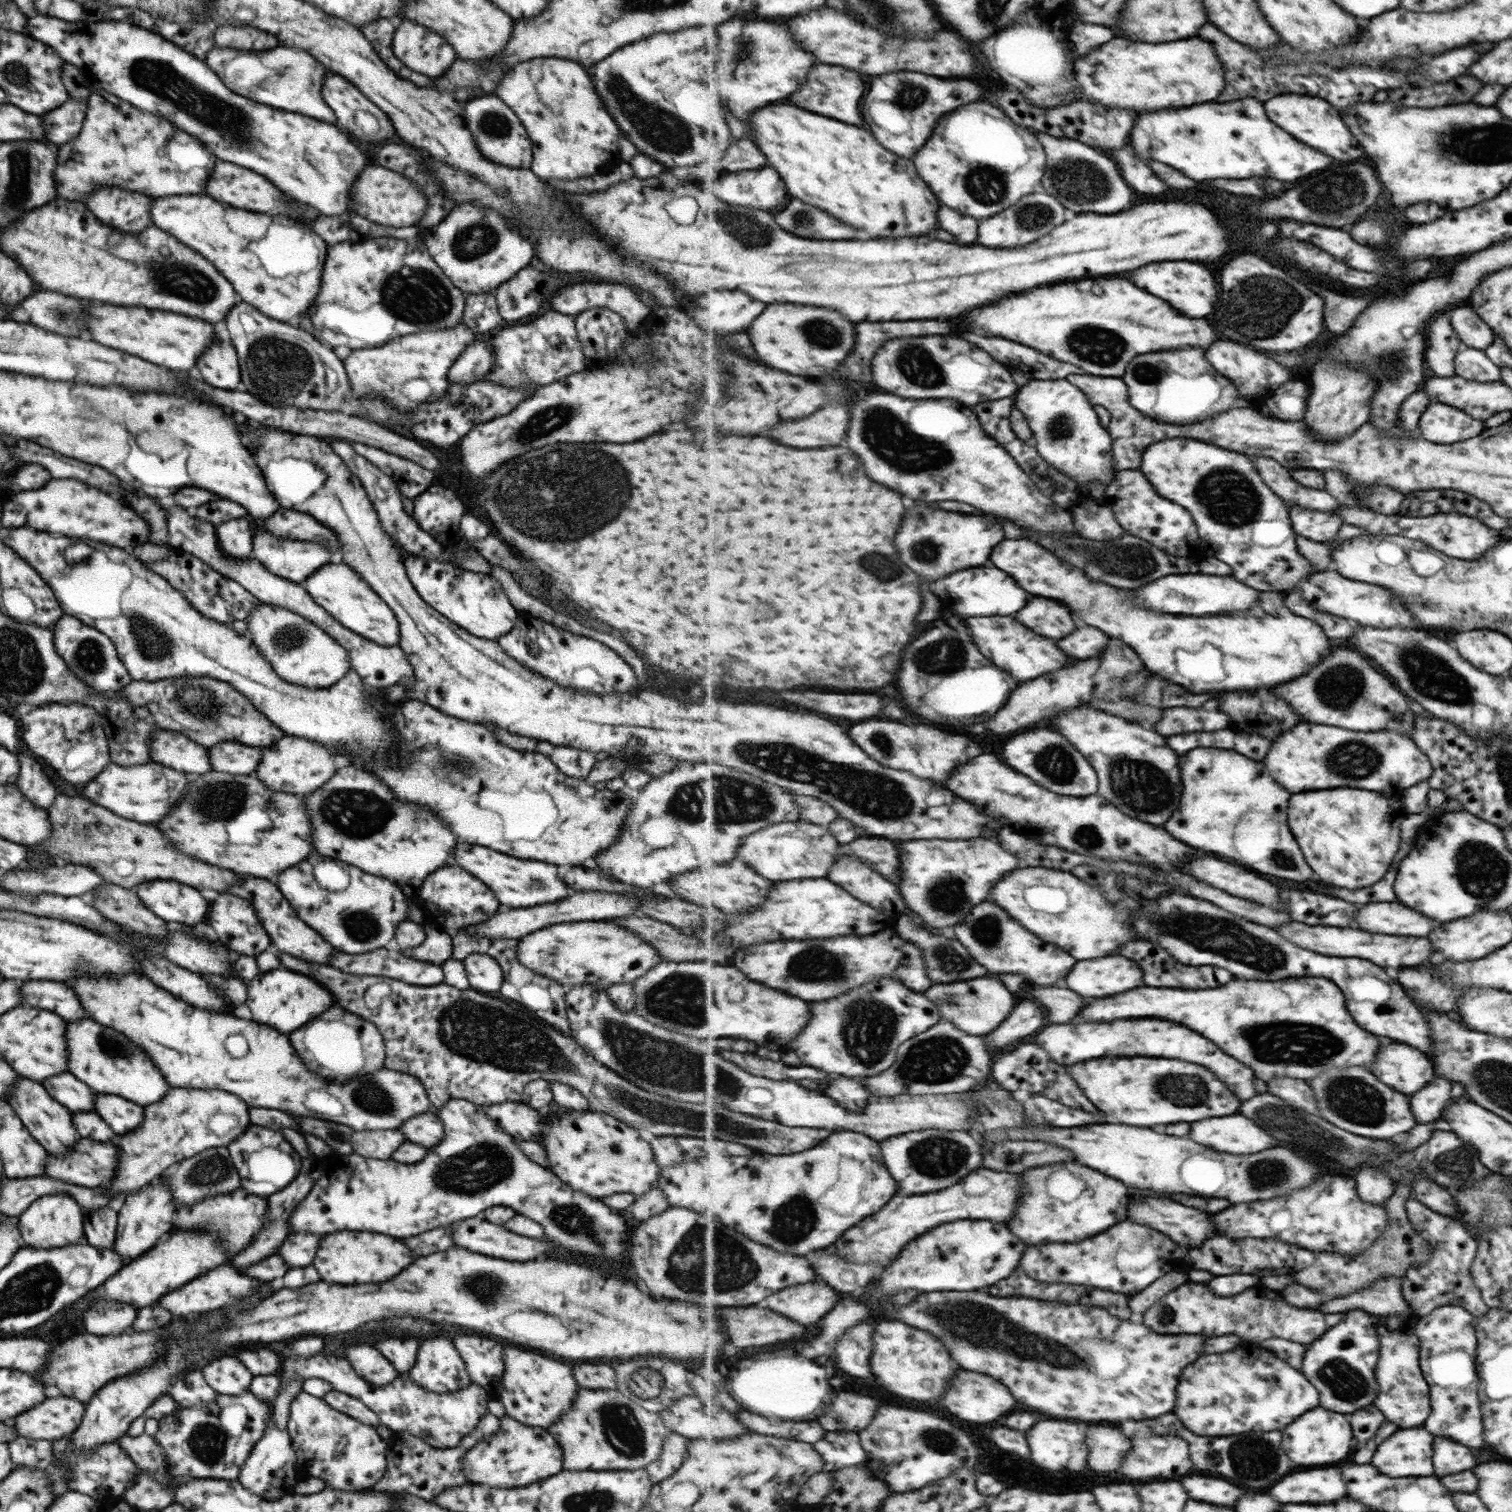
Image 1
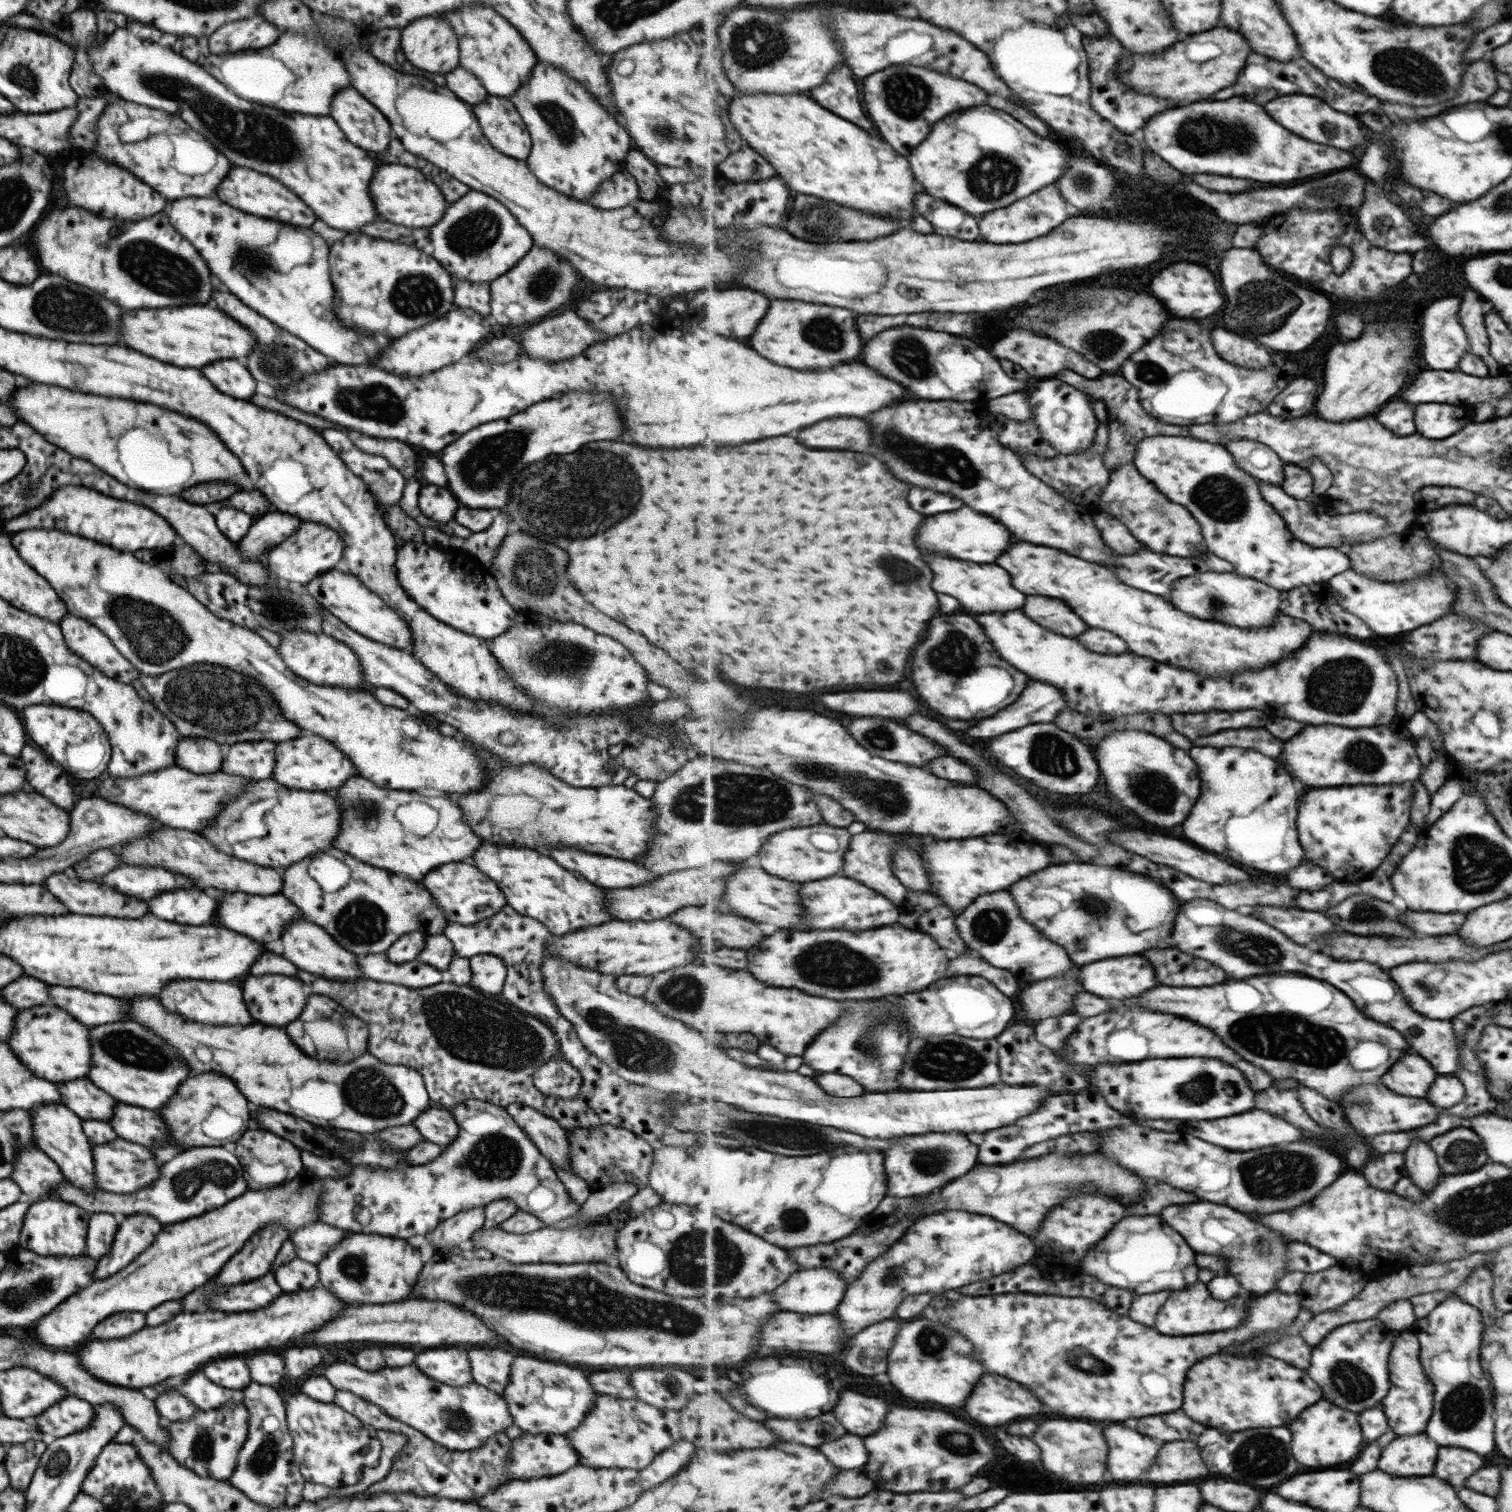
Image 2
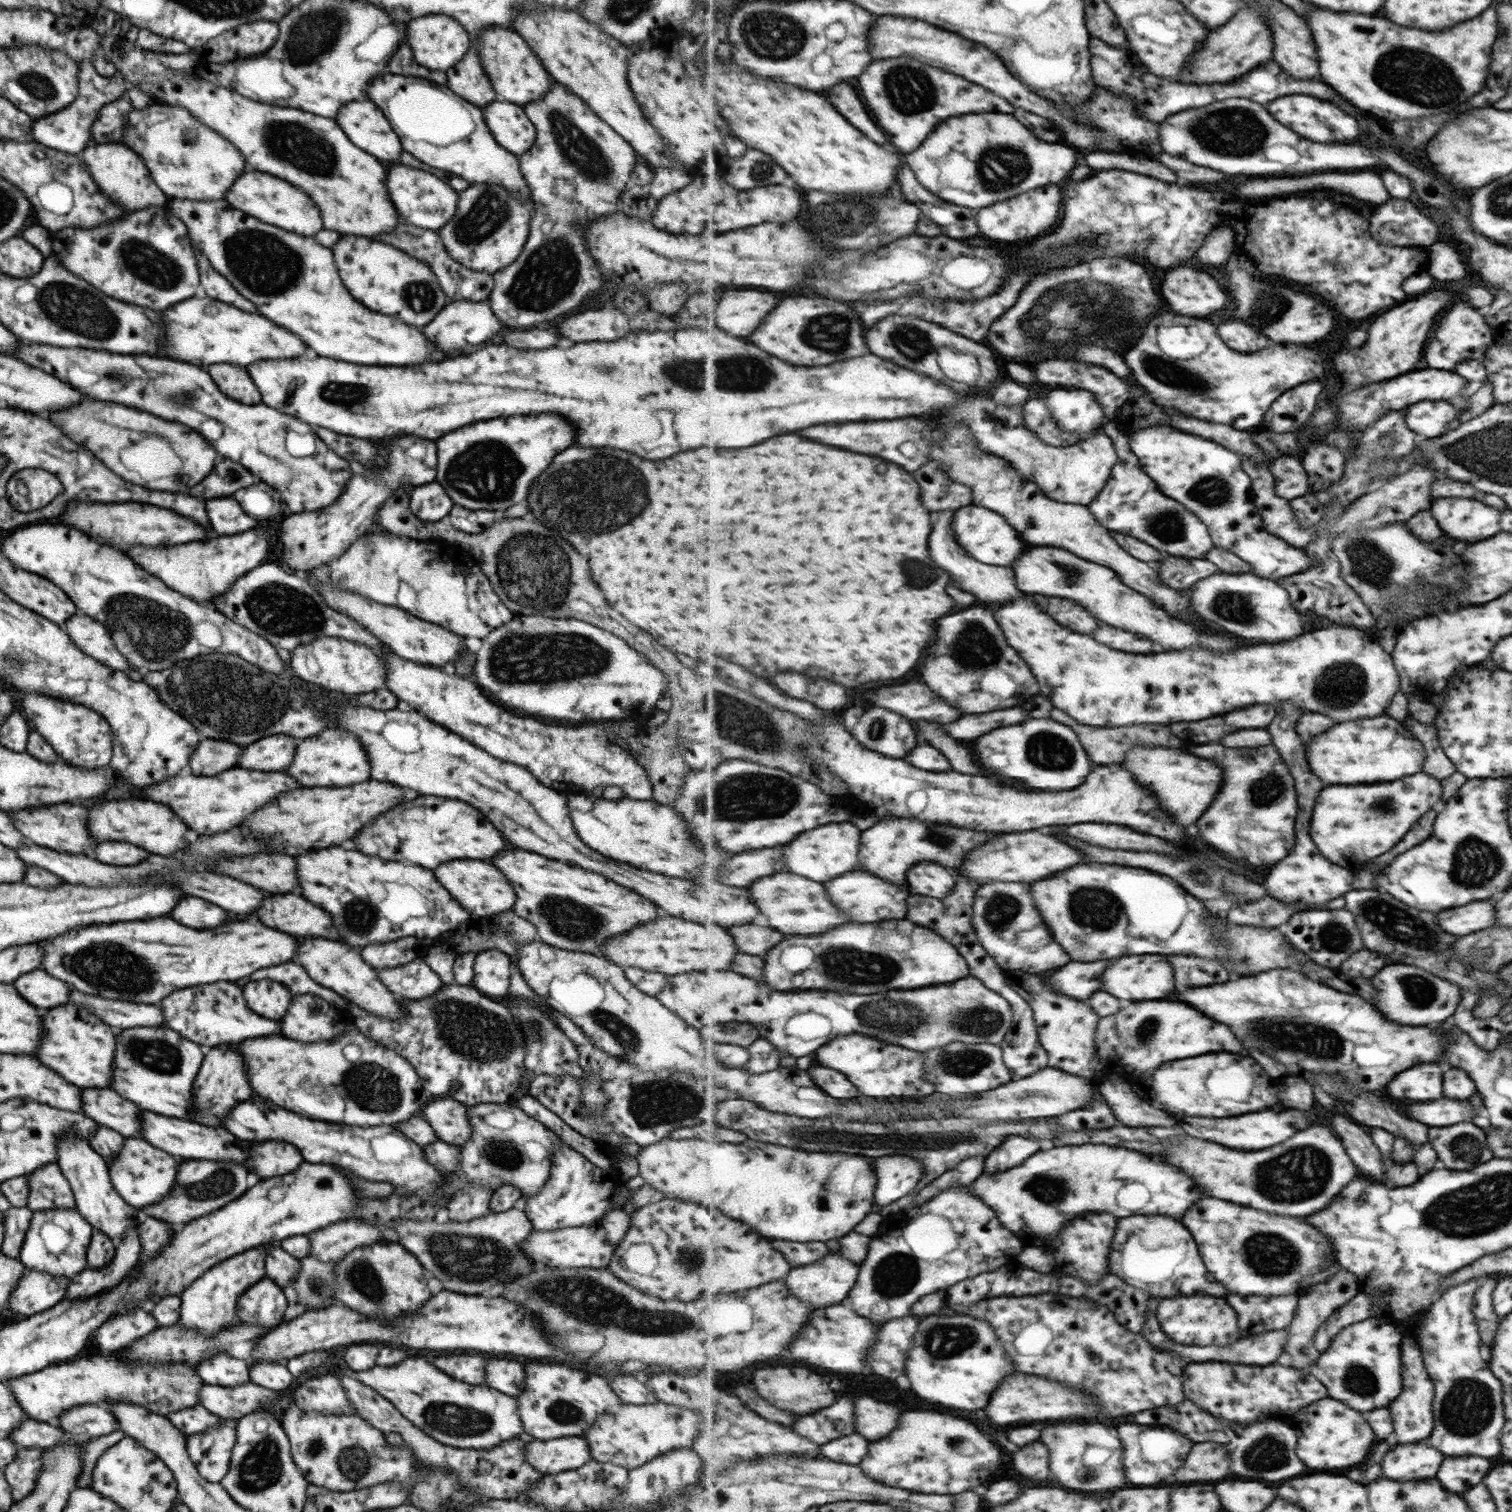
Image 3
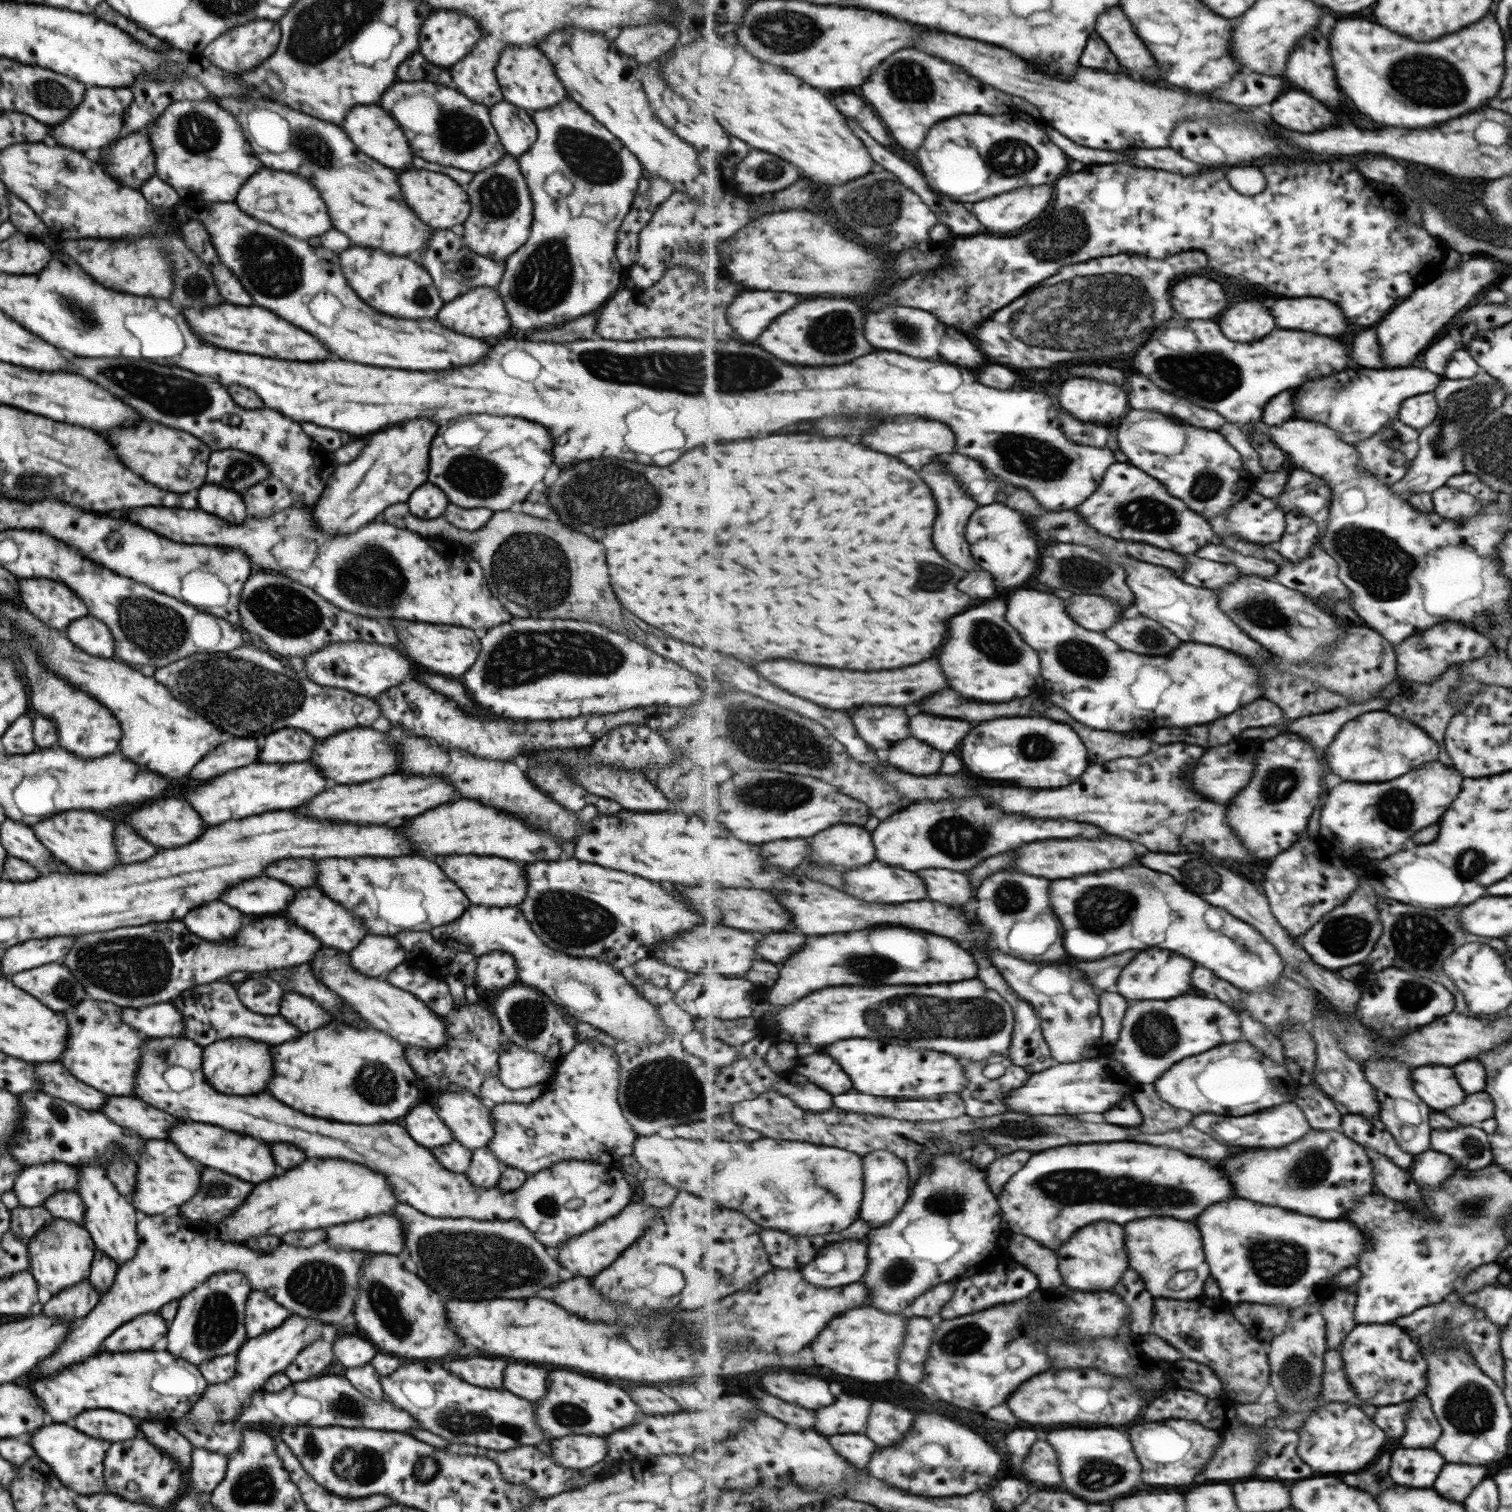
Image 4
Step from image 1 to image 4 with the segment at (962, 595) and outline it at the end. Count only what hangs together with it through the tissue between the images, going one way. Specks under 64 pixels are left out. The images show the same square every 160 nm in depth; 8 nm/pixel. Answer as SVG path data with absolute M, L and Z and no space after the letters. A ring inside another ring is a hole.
M934 457L934 460L925 466L923 478L925 478L925 482L929 482L929 486L933 486L933 492L937 494L937 504L939 504L939 516L937 516L935 536L933 536L933 538L937 538L937 550L941 550L941 554L945 554L945 558L949 562L961 566L963 570L979 568L971 556L969 542L965 540L965 526L967 526L971 514L979 508L980 504L971 494L968 494L967 490L964 490L960 479L948 470L947 463L941 458Z

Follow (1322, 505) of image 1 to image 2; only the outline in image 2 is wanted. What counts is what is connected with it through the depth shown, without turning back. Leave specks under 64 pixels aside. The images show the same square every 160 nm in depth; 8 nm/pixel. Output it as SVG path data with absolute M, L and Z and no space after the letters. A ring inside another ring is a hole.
M1236 438L1236 440L1226 440L1226 442L1229 442L1229 444L1225 444L1225 442L1222 442L1222 444L1232 451L1238 465L1243 470L1248 471L1249 474L1263 482L1271 482L1279 487L1282 486L1285 478L1286 462L1270 446L1248 438Z

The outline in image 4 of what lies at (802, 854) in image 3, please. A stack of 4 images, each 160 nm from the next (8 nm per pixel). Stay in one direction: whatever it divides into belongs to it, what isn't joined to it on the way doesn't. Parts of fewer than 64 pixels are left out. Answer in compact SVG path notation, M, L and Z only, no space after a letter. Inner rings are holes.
M833 826L825 834L815 834L811 844L813 852L809 854L809 862L831 864L837 870L849 871L877 861L872 834L863 826Z

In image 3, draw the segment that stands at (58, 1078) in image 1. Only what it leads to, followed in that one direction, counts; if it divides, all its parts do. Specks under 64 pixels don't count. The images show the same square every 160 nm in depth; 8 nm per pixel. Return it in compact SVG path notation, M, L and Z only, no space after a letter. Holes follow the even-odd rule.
M85 1088L81 1093L80 1112L101 1126L106 1126L122 1137L138 1137L139 1108L119 1098L109 1088Z

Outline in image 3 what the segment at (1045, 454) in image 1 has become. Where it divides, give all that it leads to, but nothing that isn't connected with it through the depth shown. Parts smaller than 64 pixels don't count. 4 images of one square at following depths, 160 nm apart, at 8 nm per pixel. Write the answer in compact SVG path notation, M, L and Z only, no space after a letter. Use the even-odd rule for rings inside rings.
M1082 388L1049 392L1047 406L1057 424L1074 434L1092 434L1108 421L1095 394Z

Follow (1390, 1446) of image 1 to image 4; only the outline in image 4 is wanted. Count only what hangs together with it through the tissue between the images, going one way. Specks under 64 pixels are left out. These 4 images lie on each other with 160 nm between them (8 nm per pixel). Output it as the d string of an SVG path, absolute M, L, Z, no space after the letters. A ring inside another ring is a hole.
M1397 1448L1391 1452L1389 1476L1395 1484L1413 1488L1429 1488L1443 1468L1445 1460L1433 1450Z

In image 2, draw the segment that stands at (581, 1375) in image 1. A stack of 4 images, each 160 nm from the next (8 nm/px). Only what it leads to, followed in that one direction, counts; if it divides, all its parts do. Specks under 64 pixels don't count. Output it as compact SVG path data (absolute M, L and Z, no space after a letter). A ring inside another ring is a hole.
M593 1368L588 1375L588 1383L597 1394L608 1394L617 1398L635 1399L627 1371L621 1374L619 1370L607 1368Z

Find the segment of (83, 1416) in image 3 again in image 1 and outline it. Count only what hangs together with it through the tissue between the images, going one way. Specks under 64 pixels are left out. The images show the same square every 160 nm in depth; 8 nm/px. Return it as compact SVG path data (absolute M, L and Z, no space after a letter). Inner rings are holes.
M68 1396L45 1397L33 1410L16 1414L13 1428L16 1436L33 1440L54 1441L71 1434L80 1423L84 1404Z

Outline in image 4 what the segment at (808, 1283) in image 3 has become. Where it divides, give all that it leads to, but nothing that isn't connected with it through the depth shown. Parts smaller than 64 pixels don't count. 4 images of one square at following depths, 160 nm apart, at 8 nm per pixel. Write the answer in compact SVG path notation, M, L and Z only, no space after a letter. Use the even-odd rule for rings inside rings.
M844 1240L826 1244L803 1268L805 1279L815 1286L837 1288L863 1279L869 1266L867 1240Z

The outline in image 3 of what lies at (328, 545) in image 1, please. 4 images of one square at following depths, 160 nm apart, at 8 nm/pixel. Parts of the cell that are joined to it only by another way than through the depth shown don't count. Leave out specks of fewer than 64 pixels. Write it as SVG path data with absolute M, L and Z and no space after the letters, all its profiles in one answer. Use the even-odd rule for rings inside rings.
M247 530L235 536L217 536L213 540L191 541L173 546L133 546L123 554L171 590L208 605L209 600L223 594L242 574L263 562L271 547L269 536L271 530Z

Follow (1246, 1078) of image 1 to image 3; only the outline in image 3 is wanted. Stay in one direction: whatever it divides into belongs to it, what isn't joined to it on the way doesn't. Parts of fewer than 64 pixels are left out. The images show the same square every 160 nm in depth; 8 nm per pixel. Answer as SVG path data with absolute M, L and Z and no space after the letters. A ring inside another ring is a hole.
M1133 1002L1121 1008L1121 1012L1115 1016L1101 1018L1097 1044L1101 1042L1118 1054L1123 1066L1133 1066L1135 1070L1155 1070L1169 1060L1181 1060L1221 1050L1249 1056L1249 1049L1225 1024L1207 1018L1183 1002Z

